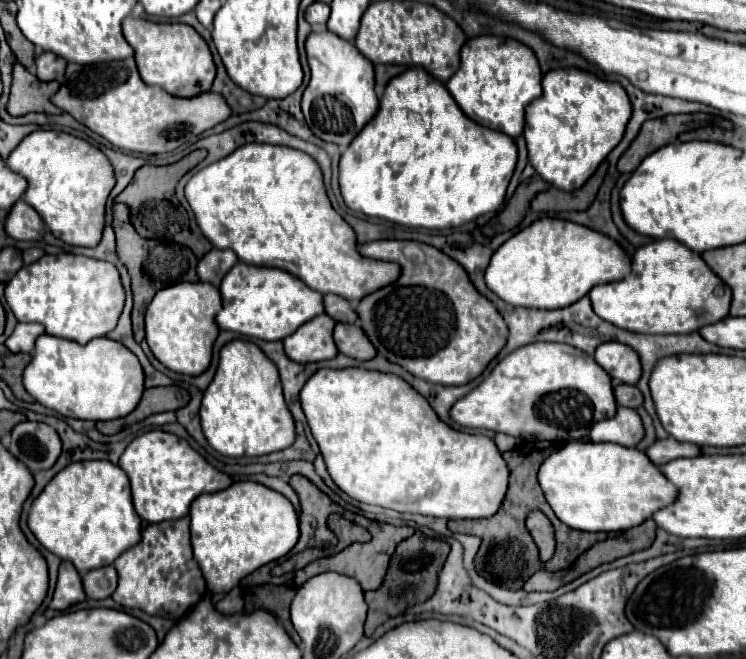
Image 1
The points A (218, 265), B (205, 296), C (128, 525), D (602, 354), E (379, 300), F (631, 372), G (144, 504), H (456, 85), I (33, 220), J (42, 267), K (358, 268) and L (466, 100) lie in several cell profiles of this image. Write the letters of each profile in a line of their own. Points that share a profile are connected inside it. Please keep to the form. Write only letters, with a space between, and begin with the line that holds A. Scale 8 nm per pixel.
A
B
C
D F
E
G
H L
I
J
K

